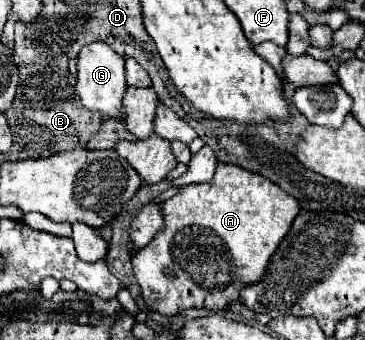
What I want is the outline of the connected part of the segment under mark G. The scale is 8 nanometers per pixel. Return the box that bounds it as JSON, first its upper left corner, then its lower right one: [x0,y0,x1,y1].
[76,42,128,118]

